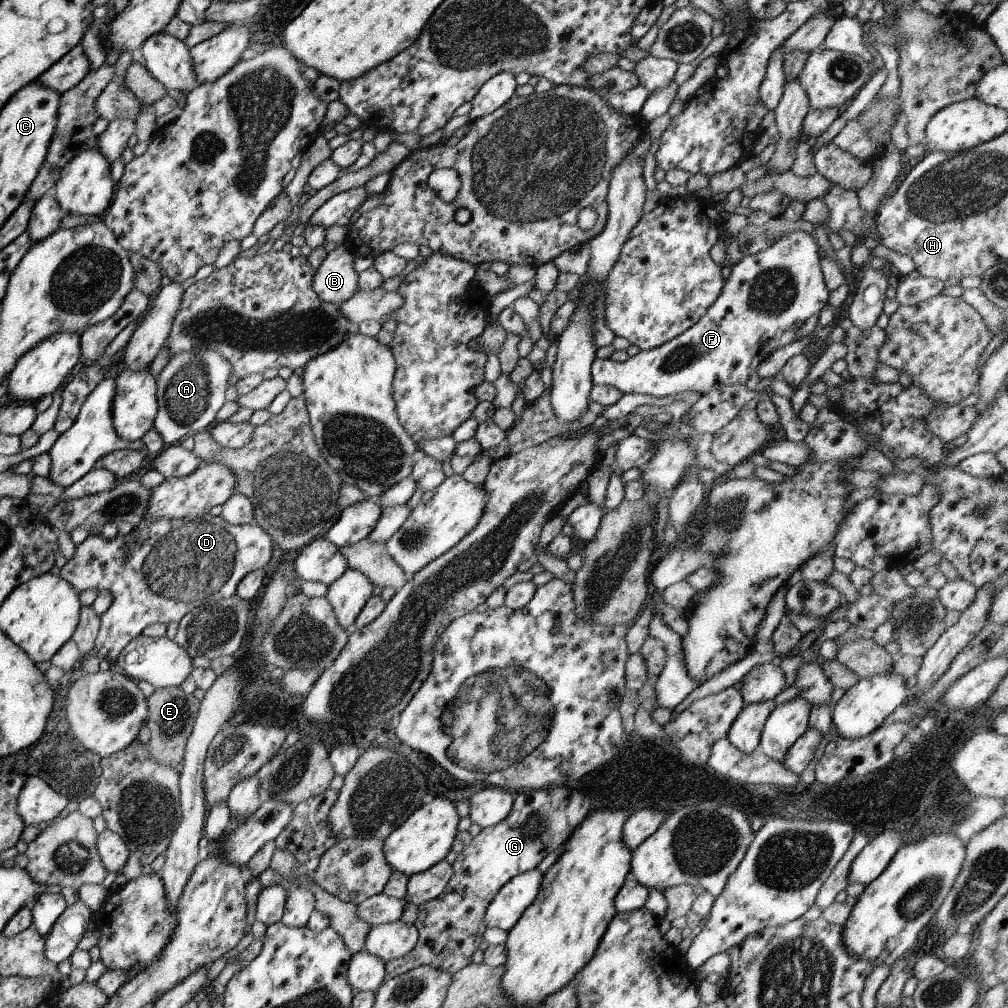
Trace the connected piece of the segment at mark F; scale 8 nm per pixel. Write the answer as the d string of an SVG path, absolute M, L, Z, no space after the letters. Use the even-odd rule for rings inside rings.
M797 230L782 235L766 250L741 258L730 268L729 277L715 303L696 324L659 347L639 351L623 363L595 358L590 365L592 385L608 385L622 394L640 393L655 398L673 396L679 392L707 393L723 385L745 385L758 365L775 350L803 335L812 336L819 328L819 312L827 303L829 291L824 284L819 248L814 241L809 234Z

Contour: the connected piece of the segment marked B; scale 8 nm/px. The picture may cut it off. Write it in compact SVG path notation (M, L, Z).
M341 245L326 254L319 267L315 268L312 279L312 288L319 301L339 306L358 290L358 274L353 270L353 260L354 257Z

